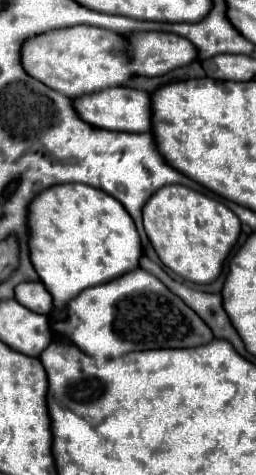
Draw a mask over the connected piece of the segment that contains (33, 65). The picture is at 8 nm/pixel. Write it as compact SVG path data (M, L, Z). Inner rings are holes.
M95 26L49 30L45 34L27 38L25 46L21 46L21 66L25 66L25 72L69 98L81 96L85 92L121 86L133 76L127 64L129 54L123 36Z

